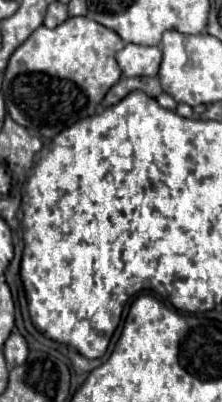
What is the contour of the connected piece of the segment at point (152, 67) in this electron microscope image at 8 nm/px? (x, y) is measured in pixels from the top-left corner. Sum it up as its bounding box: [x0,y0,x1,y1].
[117,43,161,77]

